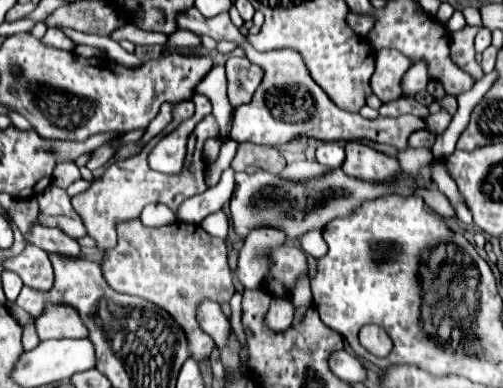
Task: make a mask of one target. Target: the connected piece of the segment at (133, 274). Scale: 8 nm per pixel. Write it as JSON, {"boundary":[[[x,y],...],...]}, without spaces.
{"boundary":[[[139,219],[125,221],[117,227],[119,243],[105,251],[103,275],[119,293],[137,295],[169,311],[169,315],[183,327],[189,339],[191,357],[197,361],[209,357],[213,339],[201,331],[195,321],[195,309],[203,299],[215,303],[229,303],[233,297],[233,277],[227,265],[227,245],[223,239],[209,235],[201,225],[171,223],[165,227],[149,229]]]}

